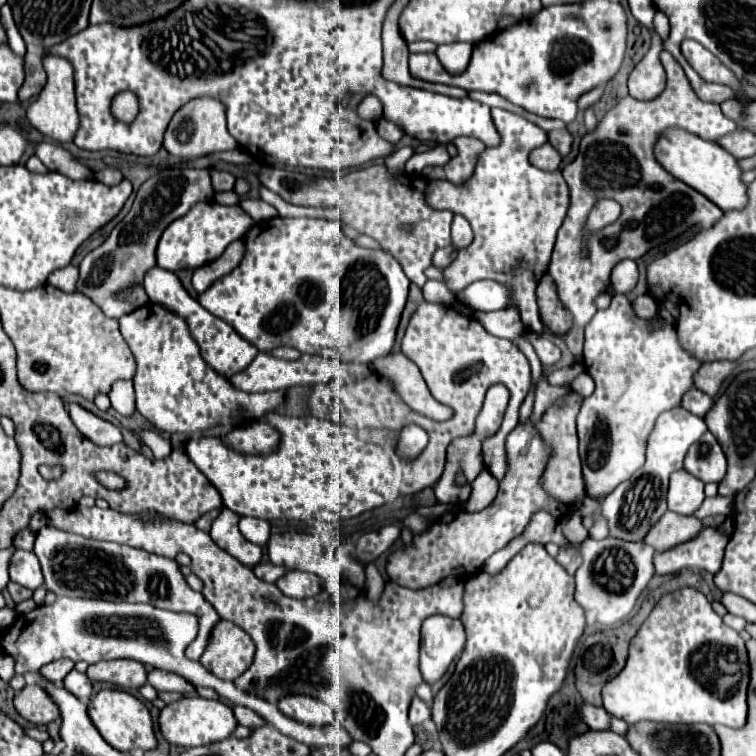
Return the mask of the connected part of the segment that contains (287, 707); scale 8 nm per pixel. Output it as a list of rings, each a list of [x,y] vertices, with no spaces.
[[[290,694],[280,698],[278,708],[286,716],[310,726],[324,726],[334,720],[334,712],[326,704],[322,704],[318,698],[304,694]]]

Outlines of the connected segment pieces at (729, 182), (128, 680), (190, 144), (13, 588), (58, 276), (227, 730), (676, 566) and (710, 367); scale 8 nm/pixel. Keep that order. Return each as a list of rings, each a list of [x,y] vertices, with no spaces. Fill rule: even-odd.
[[[668,128],[658,138],[658,142],[654,146],[654,156],[656,156],[658,164],[664,166],[664,170],[668,170],[674,178],[682,180],[684,184],[692,186],[694,190],[698,190],[700,194],[710,198],[724,212],[740,210],[746,206],[746,200],[748,200],[746,184],[742,184],[742,180],[740,180],[742,170],[740,170],[736,158],[732,154],[728,154],[724,148],[720,148],[718,144],[706,142],[686,130]]]
[[[110,660],[110,662],[90,664],[86,676],[90,680],[110,682],[122,688],[140,688],[142,684],[146,684],[144,664],[134,660]]]
[[[194,98],[184,104],[170,120],[168,132],[164,136],[164,148],[168,154],[178,158],[198,158],[212,152],[234,150],[238,148],[238,142],[226,130],[226,110],[222,104],[218,104],[216,98]]]
[[[8,582],[8,592],[10,592],[10,596],[12,596],[14,604],[20,604],[22,600],[32,598],[32,592],[30,592],[30,590],[26,590],[26,588],[22,588],[22,586],[14,584],[14,582]]]
[[[68,264],[66,268],[60,268],[56,270],[54,274],[48,276],[48,284],[64,290],[64,292],[72,292],[76,290],[76,282],[78,282],[78,268]]]
[[[184,696],[178,702],[172,702],[164,710],[160,710],[158,726],[160,726],[162,736],[170,744],[192,748],[192,746],[204,746],[204,744],[210,744],[210,742],[218,742],[220,738],[232,736],[236,722],[234,722],[232,708],[226,706],[220,700],[206,700],[206,698],[200,698],[200,696],[194,696],[194,698]]]
[[[706,526],[690,542],[682,542],[666,552],[656,552],[656,574],[674,574],[682,568],[700,568],[714,574],[722,566],[722,556],[728,540],[730,538],[720,528]]]
[[[722,360],[722,362],[706,362],[698,368],[698,372],[694,374],[694,386],[698,390],[702,390],[708,396],[716,396],[716,392],[720,390],[720,384],[724,382],[724,378],[732,372],[736,364]]]

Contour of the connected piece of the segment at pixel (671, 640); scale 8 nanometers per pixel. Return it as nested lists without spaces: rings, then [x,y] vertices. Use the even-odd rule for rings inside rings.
[[[678,588],[664,594],[650,616],[644,620],[636,636],[630,640],[628,658],[620,674],[602,688],[602,706],[610,716],[622,718],[626,724],[650,720],[664,724],[722,724],[742,728],[746,724],[746,688],[750,680],[748,654],[744,640],[736,630],[728,628],[712,610],[708,598],[696,588]]]

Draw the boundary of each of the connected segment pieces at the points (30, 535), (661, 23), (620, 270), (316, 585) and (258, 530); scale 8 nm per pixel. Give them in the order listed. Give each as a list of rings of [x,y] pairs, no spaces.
[[[24,528],[22,534],[16,536],[18,540],[14,540],[12,546],[14,546],[16,550],[32,550],[32,546],[34,546],[34,536],[36,536],[36,534],[34,534],[30,528]]]
[[[657,10],[653,23],[655,31],[658,33],[662,40],[665,40],[670,32],[668,17],[663,12],[660,12],[660,10]]]
[[[622,260],[614,266],[610,276],[610,290],[616,294],[630,292],[638,282],[638,268],[634,260]]]
[[[302,570],[286,572],[286,576],[278,580],[278,586],[286,596],[294,596],[294,598],[308,598],[320,592],[320,580],[316,578],[316,574]]]
[[[242,516],[238,526],[246,540],[259,546],[265,545],[270,536],[270,524],[260,518]]]

